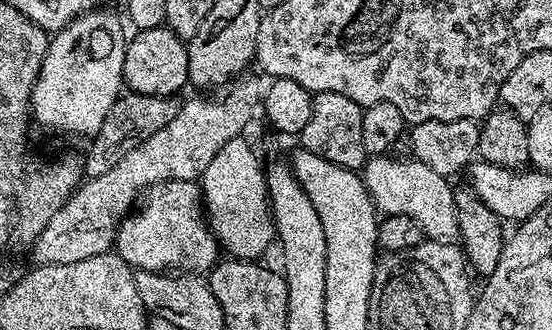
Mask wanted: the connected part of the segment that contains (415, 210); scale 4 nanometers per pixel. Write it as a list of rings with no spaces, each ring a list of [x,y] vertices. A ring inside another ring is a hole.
[[[372,158],[365,167],[367,187],[375,187],[375,191],[387,191],[387,208],[382,214],[413,217],[422,225],[424,236],[428,240],[436,239],[439,243],[447,243],[455,238],[458,240],[461,235],[459,211],[455,208],[455,195],[447,184],[450,183],[448,176],[435,173],[432,168],[418,161],[398,163],[391,158]]]

